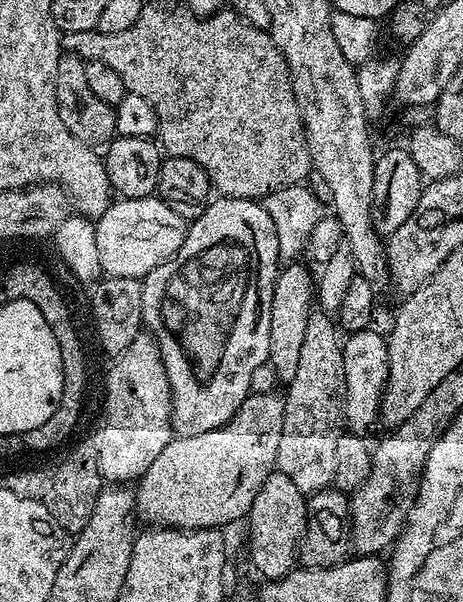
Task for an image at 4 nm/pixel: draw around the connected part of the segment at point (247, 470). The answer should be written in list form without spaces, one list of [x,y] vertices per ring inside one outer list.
[[[253,392],[242,403],[242,407],[228,420],[228,424],[218,427],[214,431],[206,431],[202,435],[192,435],[190,437],[173,436],[170,443],[166,443],[166,448],[158,454],[158,459],[154,459],[154,463],[150,463],[150,467],[140,476],[138,484],[135,486],[136,495],[136,512],[135,516],[140,517],[152,527],[163,527],[166,529],[178,529],[181,531],[191,531],[194,529],[214,529],[217,527],[225,527],[231,521],[247,518],[250,507],[254,503],[254,495],[258,495],[262,483],[266,483],[266,479],[276,469],[276,456],[278,455],[278,439],[282,431],[282,419],[284,418],[284,399],[278,392],[276,393],[259,393]]]

